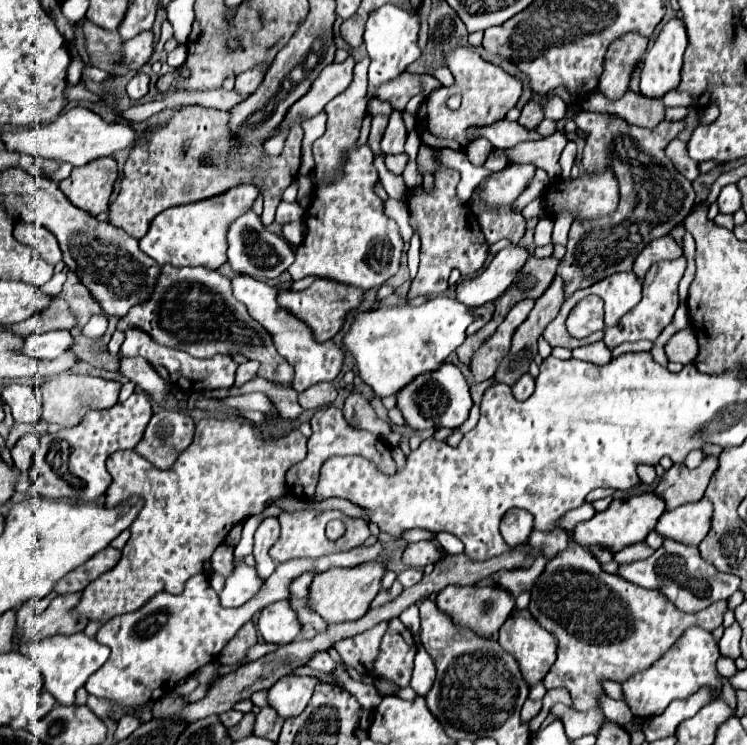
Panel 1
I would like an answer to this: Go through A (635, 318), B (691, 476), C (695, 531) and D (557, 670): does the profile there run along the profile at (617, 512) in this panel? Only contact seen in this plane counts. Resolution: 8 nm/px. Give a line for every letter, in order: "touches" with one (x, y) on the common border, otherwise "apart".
A: apart
B: touches (661, 499)
C: touches (658, 519)
D: touches (579, 544)

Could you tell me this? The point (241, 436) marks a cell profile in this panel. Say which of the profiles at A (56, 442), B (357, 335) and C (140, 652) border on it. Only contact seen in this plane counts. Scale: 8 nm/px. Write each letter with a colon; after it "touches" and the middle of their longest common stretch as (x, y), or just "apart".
A: touches (107, 468)
B: apart
C: touches (153, 596)

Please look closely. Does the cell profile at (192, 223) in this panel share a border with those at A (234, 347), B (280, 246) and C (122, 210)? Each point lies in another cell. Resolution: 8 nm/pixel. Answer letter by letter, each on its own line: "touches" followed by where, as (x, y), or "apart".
A: touches (189, 266)
B: touches (226, 231)
C: touches (201, 199)

